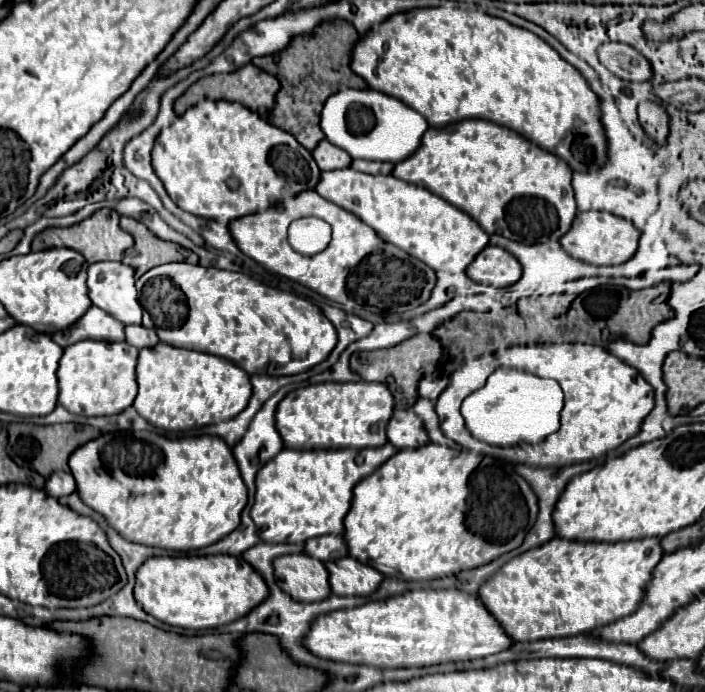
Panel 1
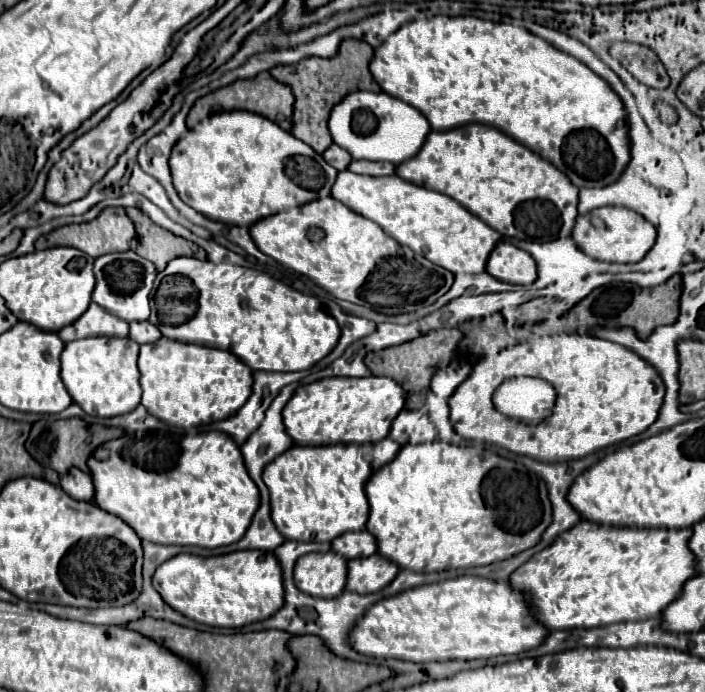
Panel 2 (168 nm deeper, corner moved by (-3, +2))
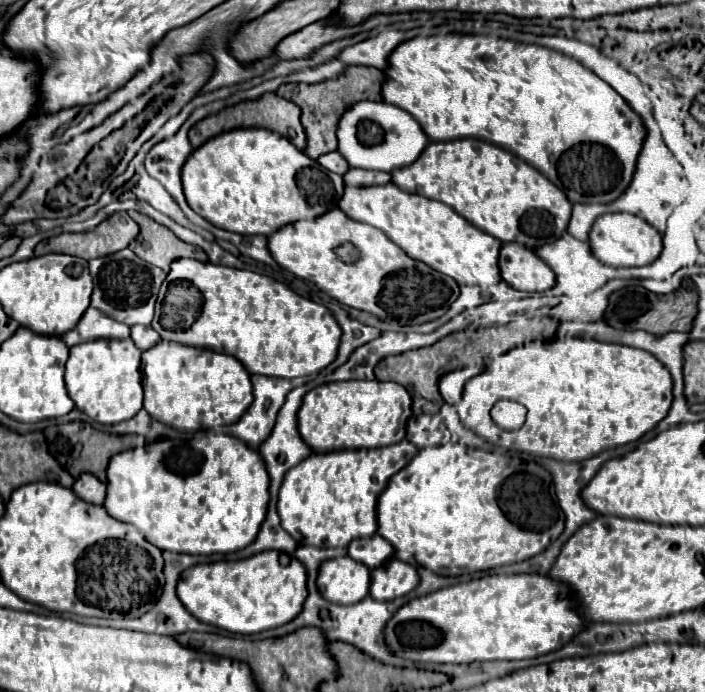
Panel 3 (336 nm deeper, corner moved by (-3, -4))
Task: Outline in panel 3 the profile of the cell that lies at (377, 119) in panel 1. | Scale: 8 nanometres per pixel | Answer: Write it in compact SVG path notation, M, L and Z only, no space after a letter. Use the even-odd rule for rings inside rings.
M357 102L353 104L337 126L337 152L345 156L351 168L365 168L365 170L381 170L391 172L395 168L403 168L413 164L417 156L429 144L429 138L417 124L417 120L403 112L401 108L387 104L387 102Z

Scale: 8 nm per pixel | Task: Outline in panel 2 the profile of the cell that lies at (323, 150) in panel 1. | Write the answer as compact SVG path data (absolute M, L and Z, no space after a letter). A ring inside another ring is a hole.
M331 144L325 152L323 152L323 158L333 166L333 168L337 168L337 170L347 170L349 168L349 164L351 164L351 156L349 156L349 152L347 150L343 150L341 146L337 146L337 144Z

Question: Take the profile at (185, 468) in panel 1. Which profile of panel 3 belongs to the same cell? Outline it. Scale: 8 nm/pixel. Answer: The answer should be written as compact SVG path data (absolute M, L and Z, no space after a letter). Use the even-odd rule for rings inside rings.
M199 432L189 440L157 440L115 454L107 468L107 480L107 512L117 520L135 524L151 544L169 552L237 552L255 540L269 506L269 474L265 474L261 454L243 440L217 432Z

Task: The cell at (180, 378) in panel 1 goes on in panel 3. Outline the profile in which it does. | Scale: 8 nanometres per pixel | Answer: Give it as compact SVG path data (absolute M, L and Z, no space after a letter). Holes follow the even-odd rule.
M165 340L143 352L143 390L149 416L179 432L235 424L253 400L249 372L237 358Z

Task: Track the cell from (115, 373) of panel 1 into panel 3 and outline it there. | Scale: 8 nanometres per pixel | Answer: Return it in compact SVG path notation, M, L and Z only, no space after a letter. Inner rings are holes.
M131 338L125 340L91 340L71 348L65 384L69 398L79 410L101 424L117 424L131 420L143 408L141 386L141 350Z

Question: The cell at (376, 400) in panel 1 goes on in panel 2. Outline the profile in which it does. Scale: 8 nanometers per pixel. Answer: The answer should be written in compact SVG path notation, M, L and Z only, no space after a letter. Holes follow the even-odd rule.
M325 378L301 386L283 410L283 424L295 444L323 446L339 442L379 442L389 436L391 422L403 408L403 390L391 378Z

